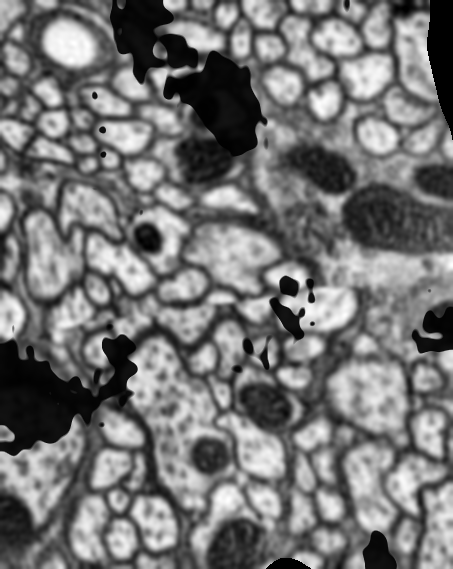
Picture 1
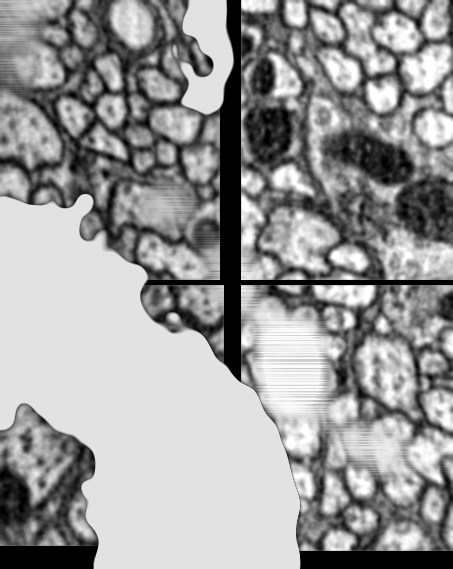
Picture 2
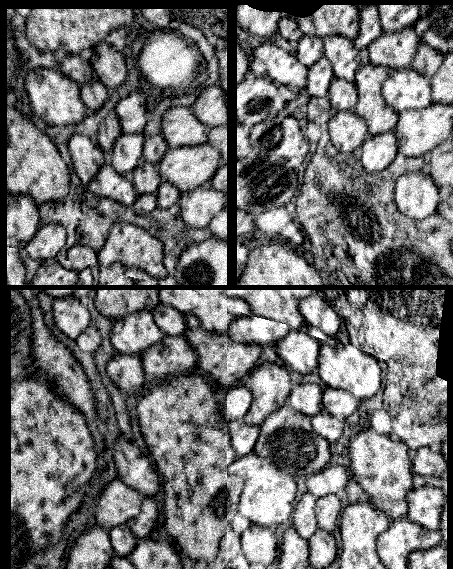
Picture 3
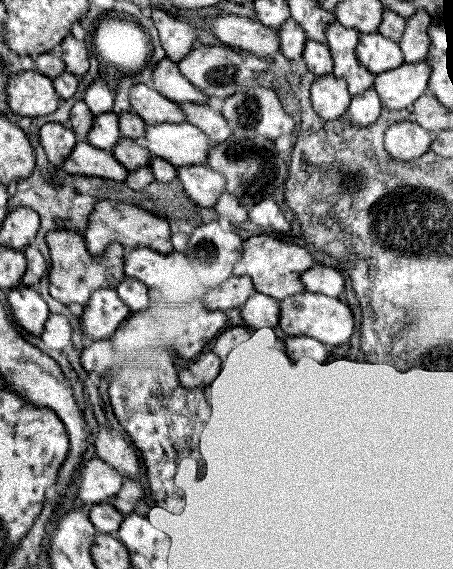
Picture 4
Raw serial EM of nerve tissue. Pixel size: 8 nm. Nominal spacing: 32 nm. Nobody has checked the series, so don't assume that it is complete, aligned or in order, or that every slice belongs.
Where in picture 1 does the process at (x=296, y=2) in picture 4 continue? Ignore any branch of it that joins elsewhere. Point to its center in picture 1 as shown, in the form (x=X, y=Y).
(x=265, y=15)

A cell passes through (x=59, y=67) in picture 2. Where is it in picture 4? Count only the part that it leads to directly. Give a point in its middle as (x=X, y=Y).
(x=32, y=94)

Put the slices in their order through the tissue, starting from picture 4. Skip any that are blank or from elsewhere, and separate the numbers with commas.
4, 3, 1, 2

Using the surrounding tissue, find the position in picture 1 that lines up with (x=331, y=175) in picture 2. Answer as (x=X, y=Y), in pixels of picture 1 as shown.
(x=278, y=190)

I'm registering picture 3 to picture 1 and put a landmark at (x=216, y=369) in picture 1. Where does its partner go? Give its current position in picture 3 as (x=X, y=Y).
(x=243, y=414)

